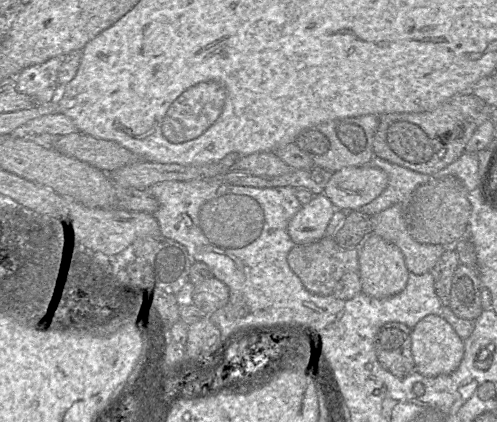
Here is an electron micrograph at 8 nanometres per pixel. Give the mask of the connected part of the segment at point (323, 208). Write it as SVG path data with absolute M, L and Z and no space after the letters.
M324 193L314 195L309 203L302 205L288 224L288 233L295 245L322 239L336 210Z

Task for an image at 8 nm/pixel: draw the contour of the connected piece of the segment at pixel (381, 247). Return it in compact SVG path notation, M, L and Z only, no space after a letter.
M371 233L358 248L359 276L362 293L386 298L401 292L409 270L400 249Z

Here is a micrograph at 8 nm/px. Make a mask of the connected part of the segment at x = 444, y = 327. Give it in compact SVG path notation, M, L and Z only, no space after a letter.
M430 314L412 329L415 371L425 377L450 374L464 356L464 340L440 315Z

